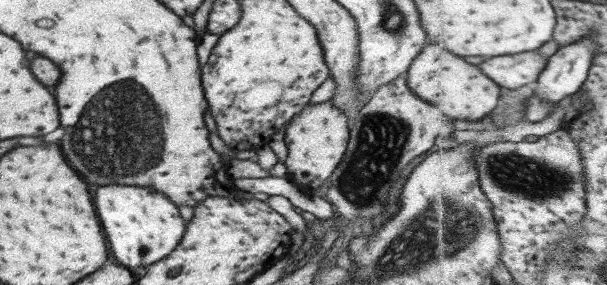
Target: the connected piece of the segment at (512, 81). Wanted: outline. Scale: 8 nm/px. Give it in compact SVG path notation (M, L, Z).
M535 50L524 55L506 55L494 57L480 65L486 75L492 75L496 83L508 89L534 85L539 81L544 70L548 69L548 59L538 54Z

